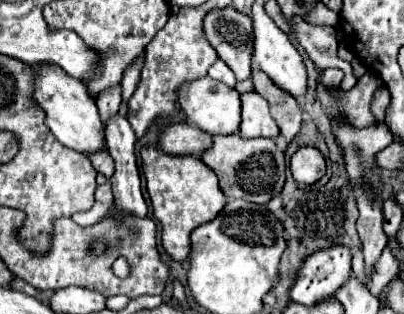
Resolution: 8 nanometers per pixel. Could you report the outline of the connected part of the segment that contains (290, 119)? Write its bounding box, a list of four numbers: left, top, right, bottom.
[251,69,301,141]

